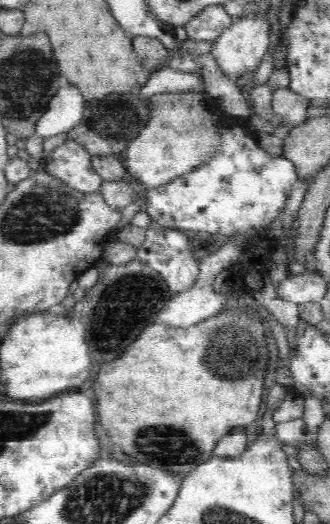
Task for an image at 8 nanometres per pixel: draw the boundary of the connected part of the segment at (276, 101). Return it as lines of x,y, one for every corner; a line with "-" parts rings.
279,87
272,93
272,109
282,122
281,128
287,129
288,133
306,119
310,103
303,95
295,94
289,87

